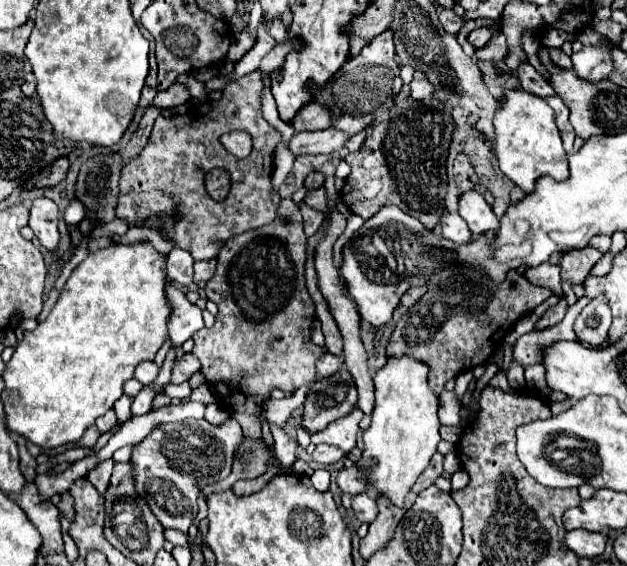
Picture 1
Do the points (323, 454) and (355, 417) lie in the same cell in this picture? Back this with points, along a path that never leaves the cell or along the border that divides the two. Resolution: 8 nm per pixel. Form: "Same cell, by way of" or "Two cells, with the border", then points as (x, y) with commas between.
Two cells, with the border (316, 446), (318, 444), (332, 445), (338, 447), (340, 450), (343, 450), (346, 454)

